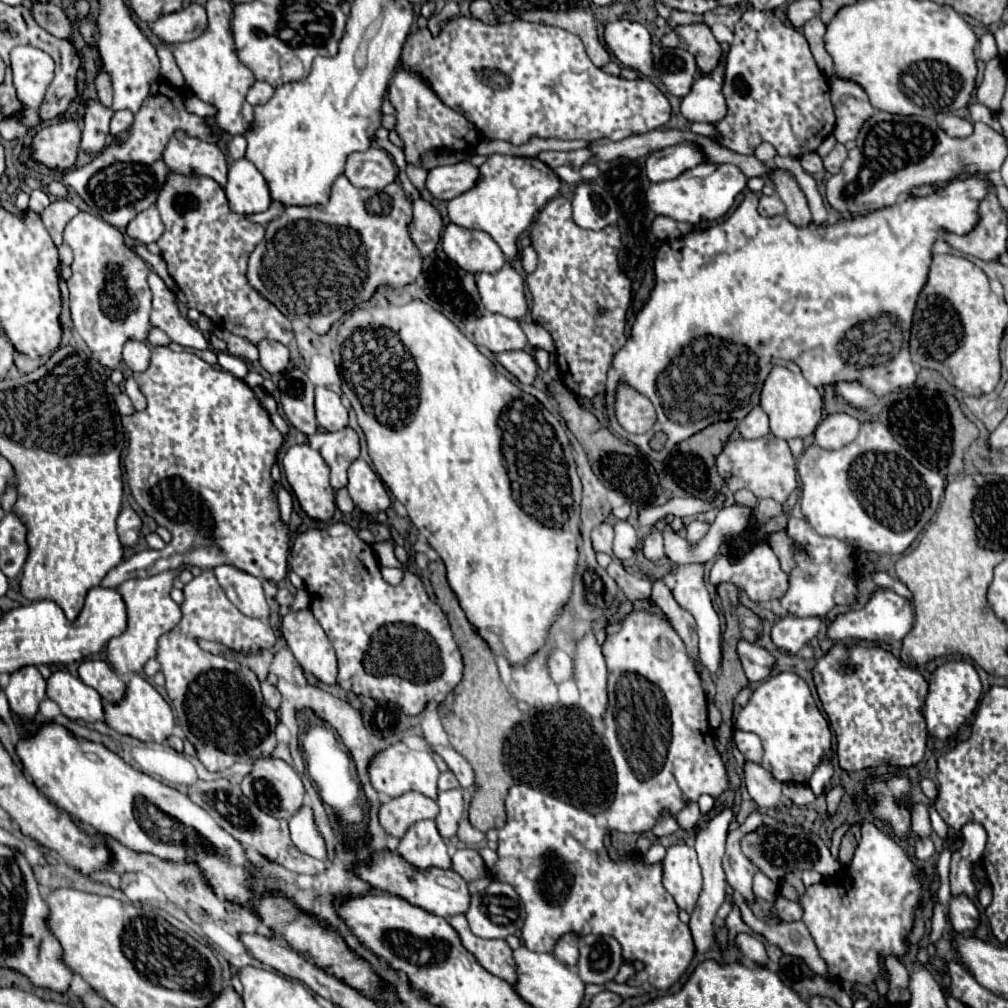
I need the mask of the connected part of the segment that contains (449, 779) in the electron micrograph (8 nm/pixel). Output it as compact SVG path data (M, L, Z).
M451 771L441 773L441 777L439 777L439 789L441 789L441 791L457 789L457 787L459 787L459 781L457 781L457 777L455 777Z

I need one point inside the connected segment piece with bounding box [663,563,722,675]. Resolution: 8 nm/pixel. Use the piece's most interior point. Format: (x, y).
(686, 583)

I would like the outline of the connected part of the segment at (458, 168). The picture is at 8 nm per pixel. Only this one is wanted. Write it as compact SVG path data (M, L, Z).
M455 163L445 167L435 167L427 175L427 189L435 199L451 201L453 197L469 191L479 181L479 167L471 163Z

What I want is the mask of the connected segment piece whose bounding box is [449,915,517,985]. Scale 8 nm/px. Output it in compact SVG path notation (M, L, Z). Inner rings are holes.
M455 915L449 923L459 933L463 947L475 955L475 959L493 975L505 979L507 983L517 983L517 963L513 959L513 949L505 939L481 939L471 933L463 915Z

